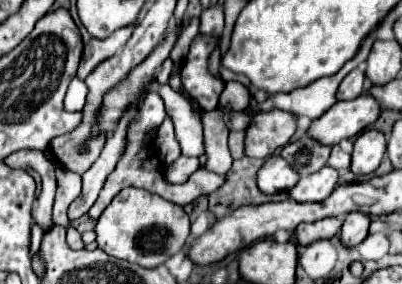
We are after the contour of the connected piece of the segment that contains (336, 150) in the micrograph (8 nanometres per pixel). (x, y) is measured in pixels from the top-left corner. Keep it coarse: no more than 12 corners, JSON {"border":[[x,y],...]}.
{"border":[[337,144],[331,150],[329,166],[349,168],[351,156]]}

